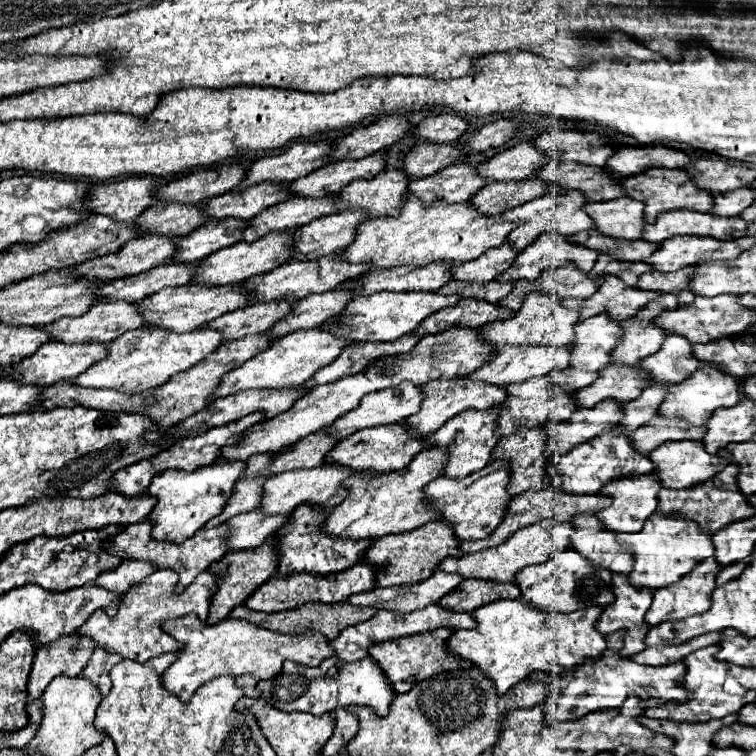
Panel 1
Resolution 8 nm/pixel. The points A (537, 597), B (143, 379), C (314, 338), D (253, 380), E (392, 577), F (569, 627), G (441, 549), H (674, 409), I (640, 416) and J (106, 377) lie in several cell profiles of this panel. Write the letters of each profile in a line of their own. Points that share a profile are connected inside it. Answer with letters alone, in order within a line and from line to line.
A
B J
C D
E G
F
H
I

